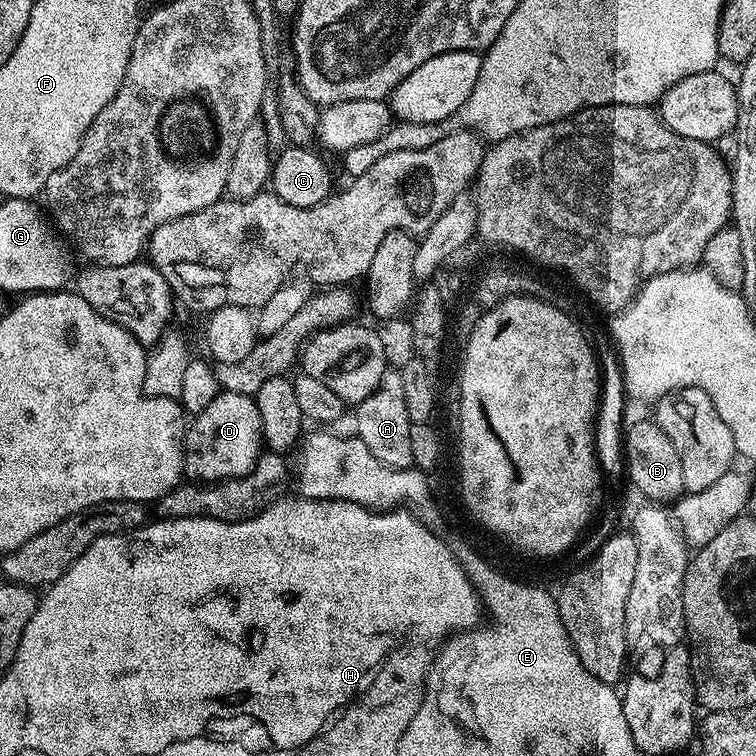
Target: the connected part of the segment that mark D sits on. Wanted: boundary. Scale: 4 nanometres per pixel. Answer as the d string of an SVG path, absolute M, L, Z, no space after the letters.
M221 391L220 395L206 406L206 410L191 417L184 434L184 476L192 482L215 482L242 478L254 470L258 458L265 447L262 434L262 418L258 418L258 406L255 399L242 394Z

